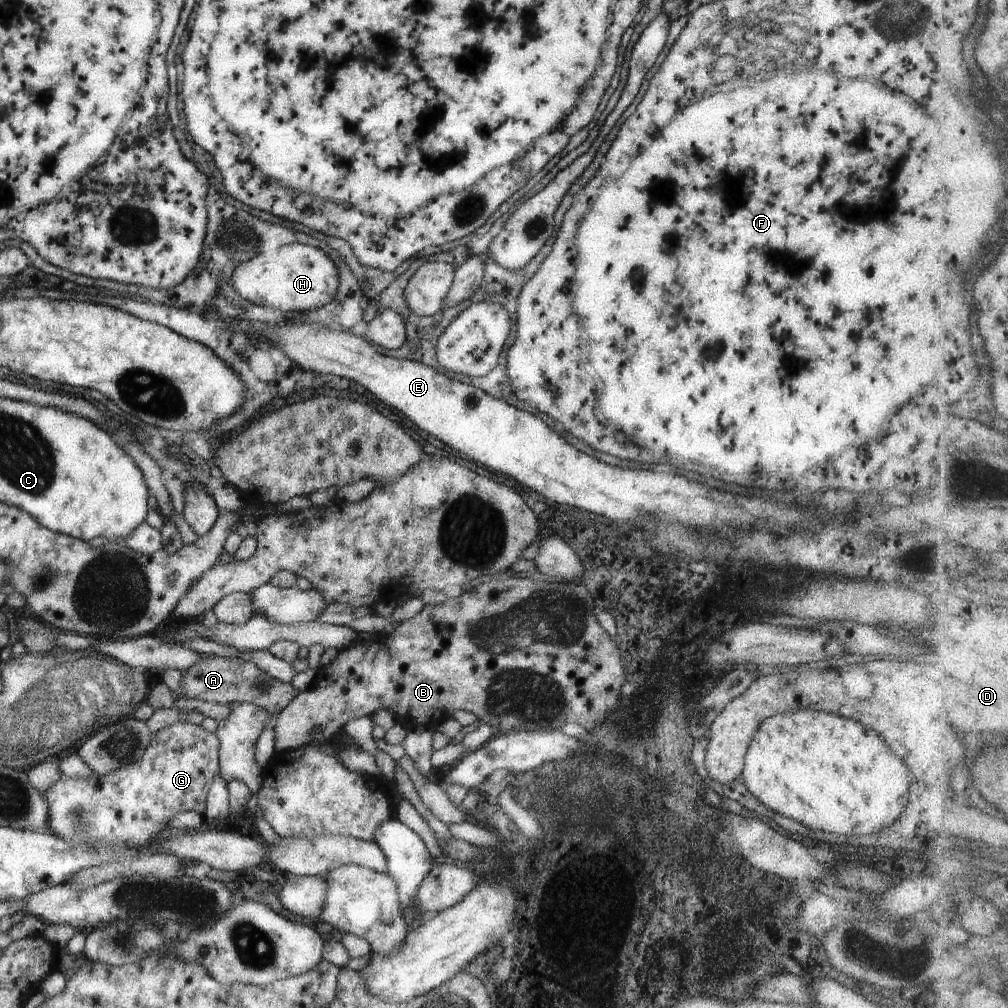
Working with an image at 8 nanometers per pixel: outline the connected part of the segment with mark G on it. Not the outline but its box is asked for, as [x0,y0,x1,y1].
[43,722,218,846]

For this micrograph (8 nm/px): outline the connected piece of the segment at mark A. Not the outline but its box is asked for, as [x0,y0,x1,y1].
[172,654,298,719]

